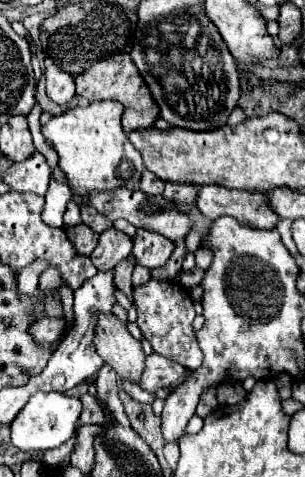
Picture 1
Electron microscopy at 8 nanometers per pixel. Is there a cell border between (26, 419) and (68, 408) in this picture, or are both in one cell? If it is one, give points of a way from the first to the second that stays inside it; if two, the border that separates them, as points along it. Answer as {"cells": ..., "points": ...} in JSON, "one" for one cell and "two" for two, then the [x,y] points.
{"cells":"one","points":[[33,411]]}

